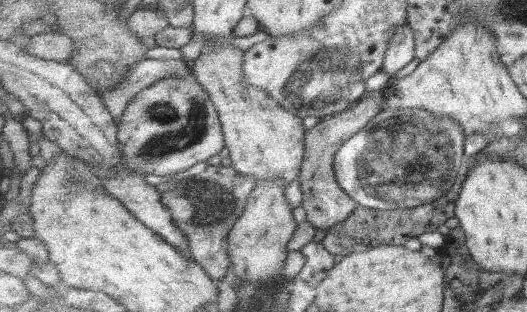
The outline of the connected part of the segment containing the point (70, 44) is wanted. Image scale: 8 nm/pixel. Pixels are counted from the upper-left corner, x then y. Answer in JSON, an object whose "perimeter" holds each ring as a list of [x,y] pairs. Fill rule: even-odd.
{"perimeter":[[[52,31],[46,35],[36,35],[28,45],[28,53],[40,59],[64,62],[71,58],[75,47],[75,41],[69,35]]]}

